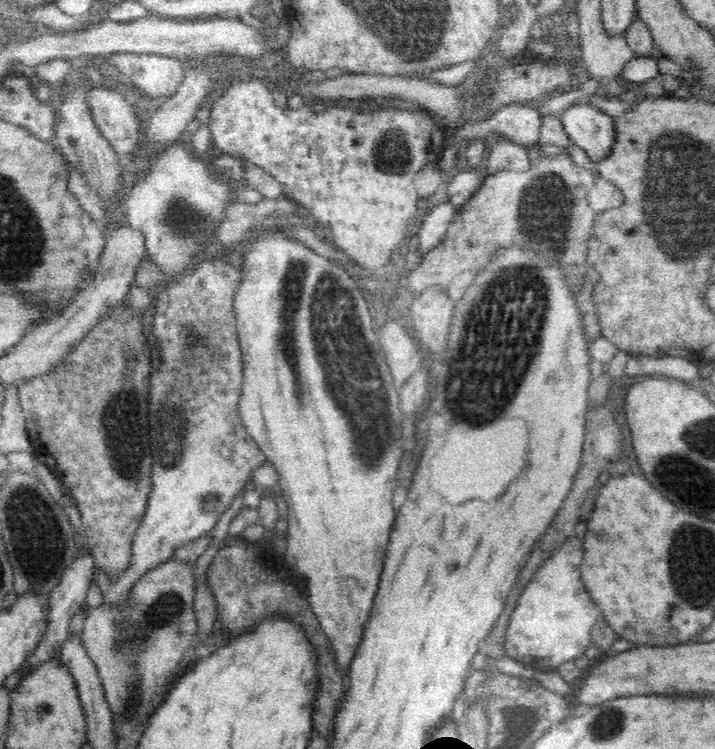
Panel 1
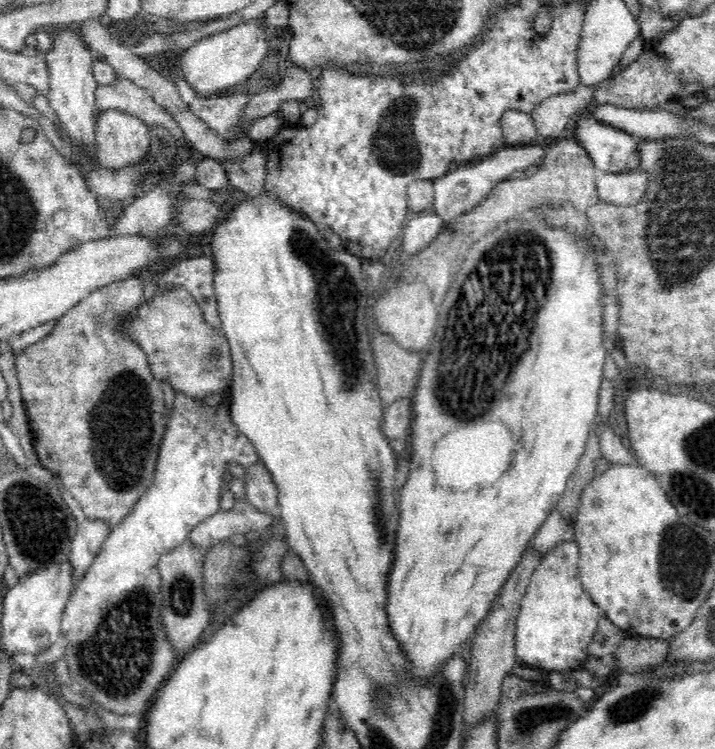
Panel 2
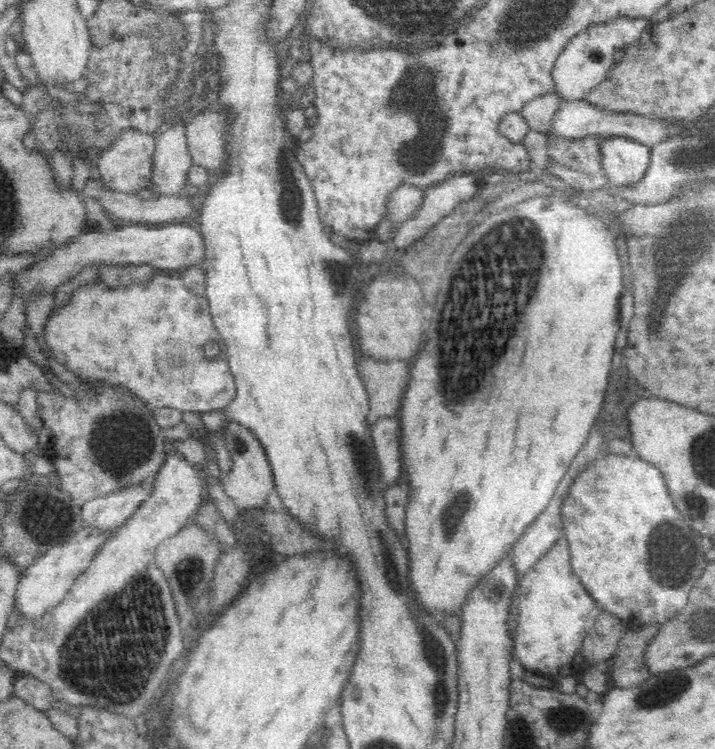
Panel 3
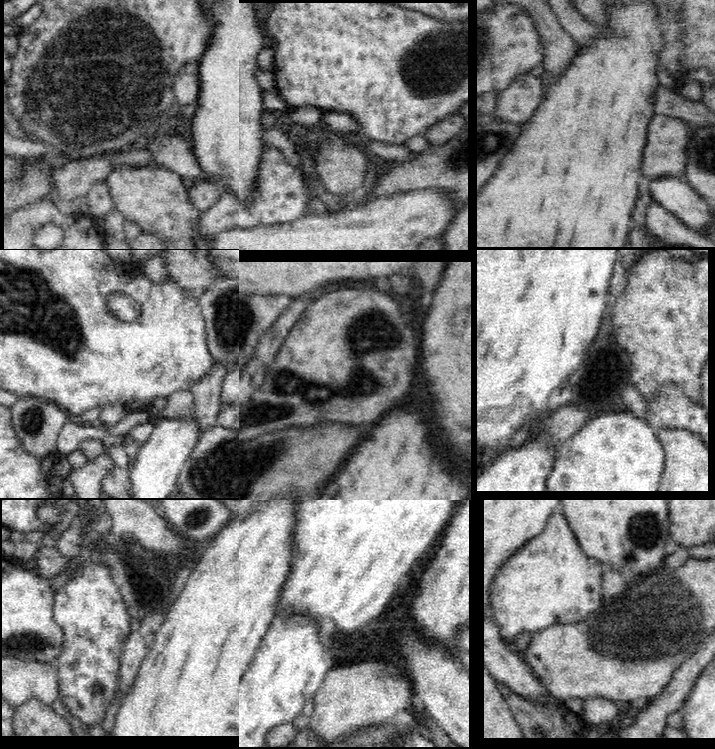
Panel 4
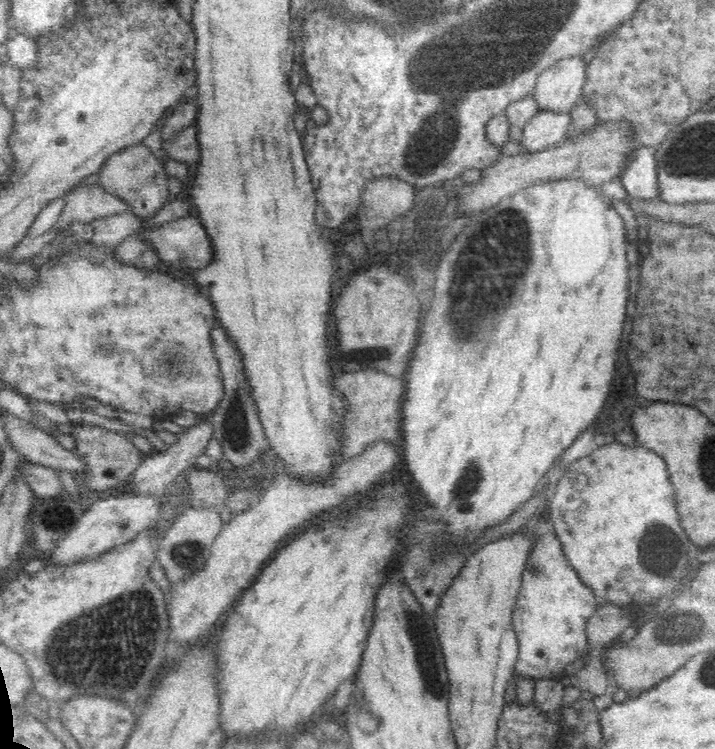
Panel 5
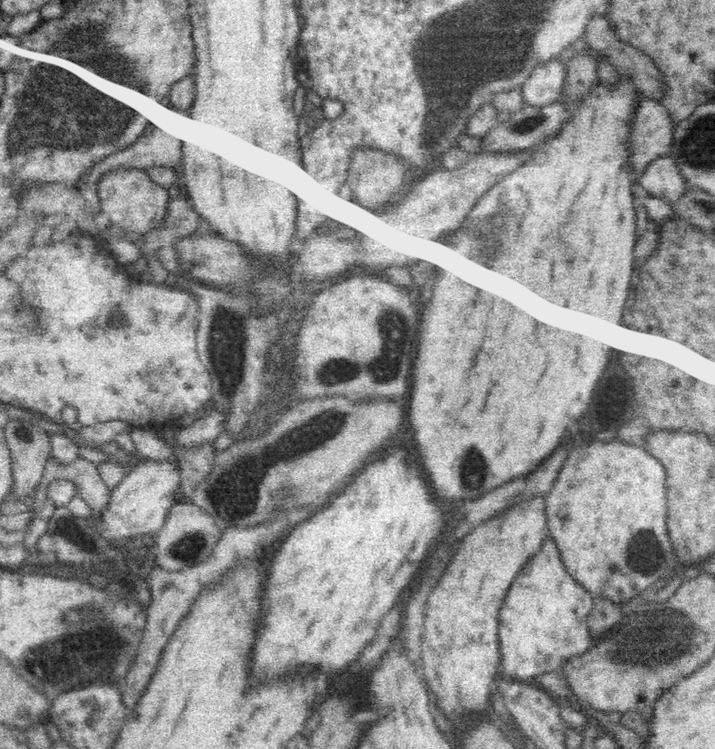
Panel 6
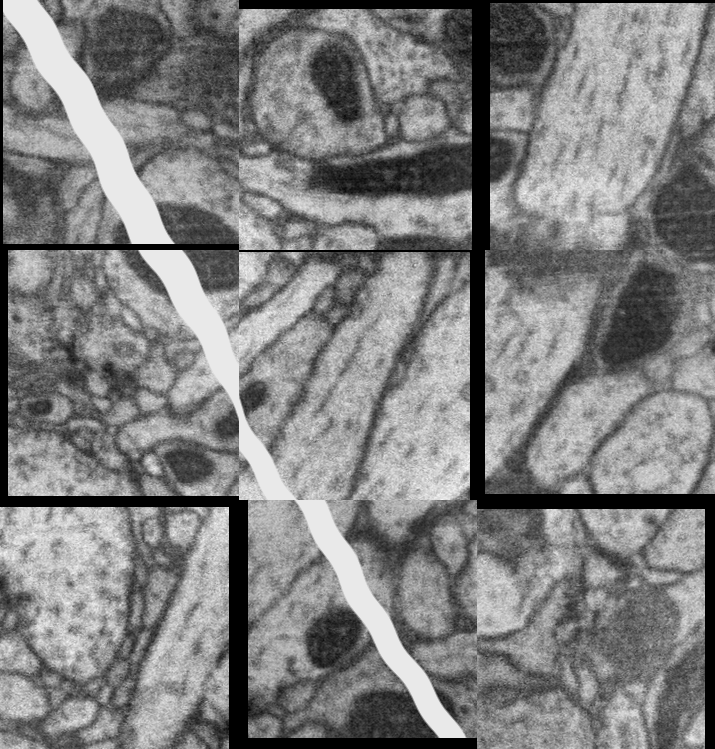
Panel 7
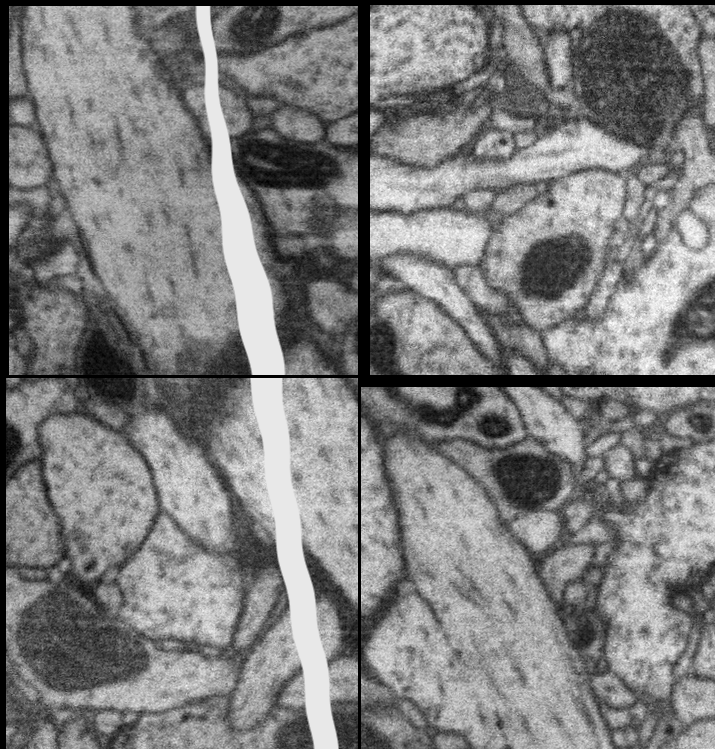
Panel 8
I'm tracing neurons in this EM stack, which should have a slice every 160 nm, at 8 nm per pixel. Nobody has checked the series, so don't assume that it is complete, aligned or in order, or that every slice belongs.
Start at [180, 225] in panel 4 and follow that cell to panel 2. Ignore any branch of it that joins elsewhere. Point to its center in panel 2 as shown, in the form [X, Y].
[123, 140]

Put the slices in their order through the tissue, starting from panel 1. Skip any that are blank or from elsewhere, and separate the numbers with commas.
1, 2, 3, 5, 6, 4, 8, 7

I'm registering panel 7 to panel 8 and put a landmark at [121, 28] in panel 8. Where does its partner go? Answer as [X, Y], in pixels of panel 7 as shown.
[605, 16]

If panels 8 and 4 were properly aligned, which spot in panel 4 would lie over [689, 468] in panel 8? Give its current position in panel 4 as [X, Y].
[48, 457]

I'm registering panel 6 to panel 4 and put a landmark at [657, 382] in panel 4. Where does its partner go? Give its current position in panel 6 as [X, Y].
[660, 400]

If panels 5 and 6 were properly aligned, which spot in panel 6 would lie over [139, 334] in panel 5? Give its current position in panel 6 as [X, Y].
[135, 344]

